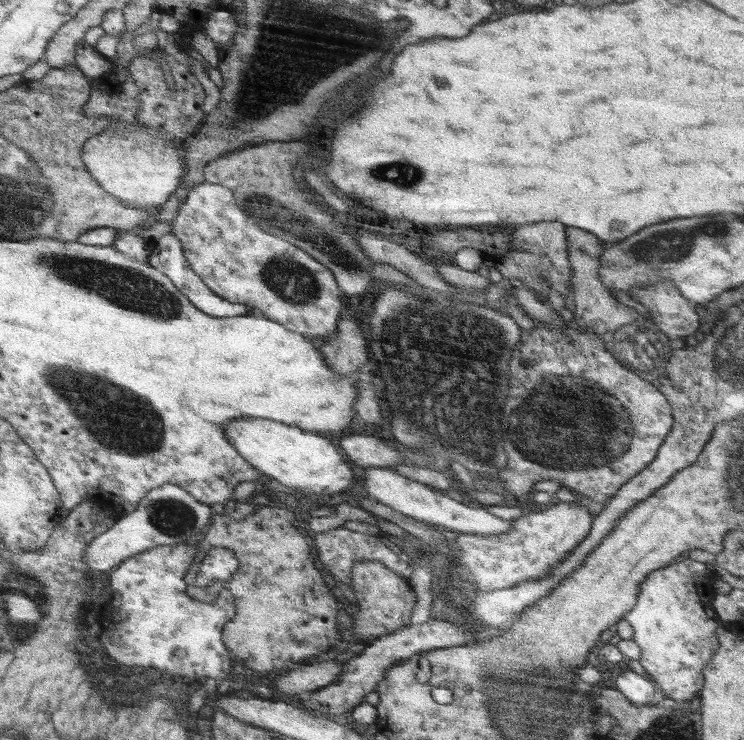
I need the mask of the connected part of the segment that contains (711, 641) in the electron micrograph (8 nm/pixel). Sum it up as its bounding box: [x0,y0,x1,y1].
[623,558,720,702]

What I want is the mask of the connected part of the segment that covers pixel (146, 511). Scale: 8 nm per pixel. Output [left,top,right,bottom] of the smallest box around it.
[85,482,217,570]

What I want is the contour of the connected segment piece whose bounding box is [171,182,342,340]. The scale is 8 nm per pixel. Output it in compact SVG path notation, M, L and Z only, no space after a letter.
M202 183L188 192L187 199L179 206L176 218L171 220L171 233L186 244L186 260L210 289L218 296L224 297L232 304L250 305L278 324L285 325L291 332L323 338L334 337L340 316L340 288L336 286L336 277L320 261L316 262L309 253L289 241L276 237L259 227L254 219L236 203L233 191L223 184Z

